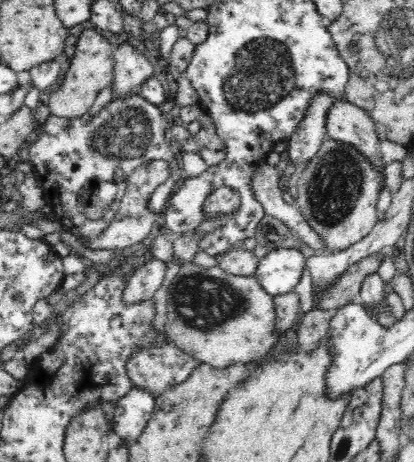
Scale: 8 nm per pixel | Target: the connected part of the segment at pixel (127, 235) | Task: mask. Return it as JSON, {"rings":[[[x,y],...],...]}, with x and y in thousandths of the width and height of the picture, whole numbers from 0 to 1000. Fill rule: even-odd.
{"rings":[[[372,344],[370,351],[345,353],[331,361],[309,381],[304,390],[304,409],[300,422],[285,431],[278,452],[266,463],[268,481],[244,511],[234,511],[229,519],[198,519],[203,528],[229,539],[302,539],[309,532],[321,532],[331,524],[353,519],[355,511],[370,500],[374,481],[384,474],[382,461],[360,452],[360,433],[372,420],[374,411],[399,396],[413,372],[415,361],[408,359],[406,348]]]}

